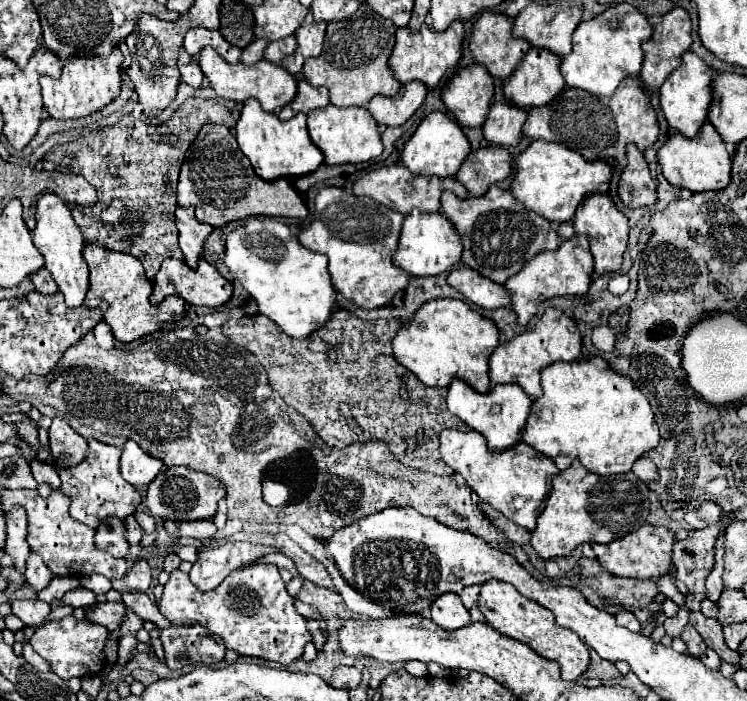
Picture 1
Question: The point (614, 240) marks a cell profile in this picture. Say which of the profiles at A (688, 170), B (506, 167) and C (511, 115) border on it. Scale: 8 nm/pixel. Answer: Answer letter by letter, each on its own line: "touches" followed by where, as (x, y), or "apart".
A: apart
B: apart
C: apart

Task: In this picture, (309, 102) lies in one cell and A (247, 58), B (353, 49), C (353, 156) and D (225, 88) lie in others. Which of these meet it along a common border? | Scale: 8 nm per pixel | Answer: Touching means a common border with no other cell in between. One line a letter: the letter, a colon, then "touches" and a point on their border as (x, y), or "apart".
A: apart
B: touches (317, 87)
C: touches (317, 108)
D: touches (294, 97)

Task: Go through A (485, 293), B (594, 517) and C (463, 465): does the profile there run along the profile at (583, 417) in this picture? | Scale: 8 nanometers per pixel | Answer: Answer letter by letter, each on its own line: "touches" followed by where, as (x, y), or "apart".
A: apart
B: touches (593, 471)
C: touches (541, 454)

